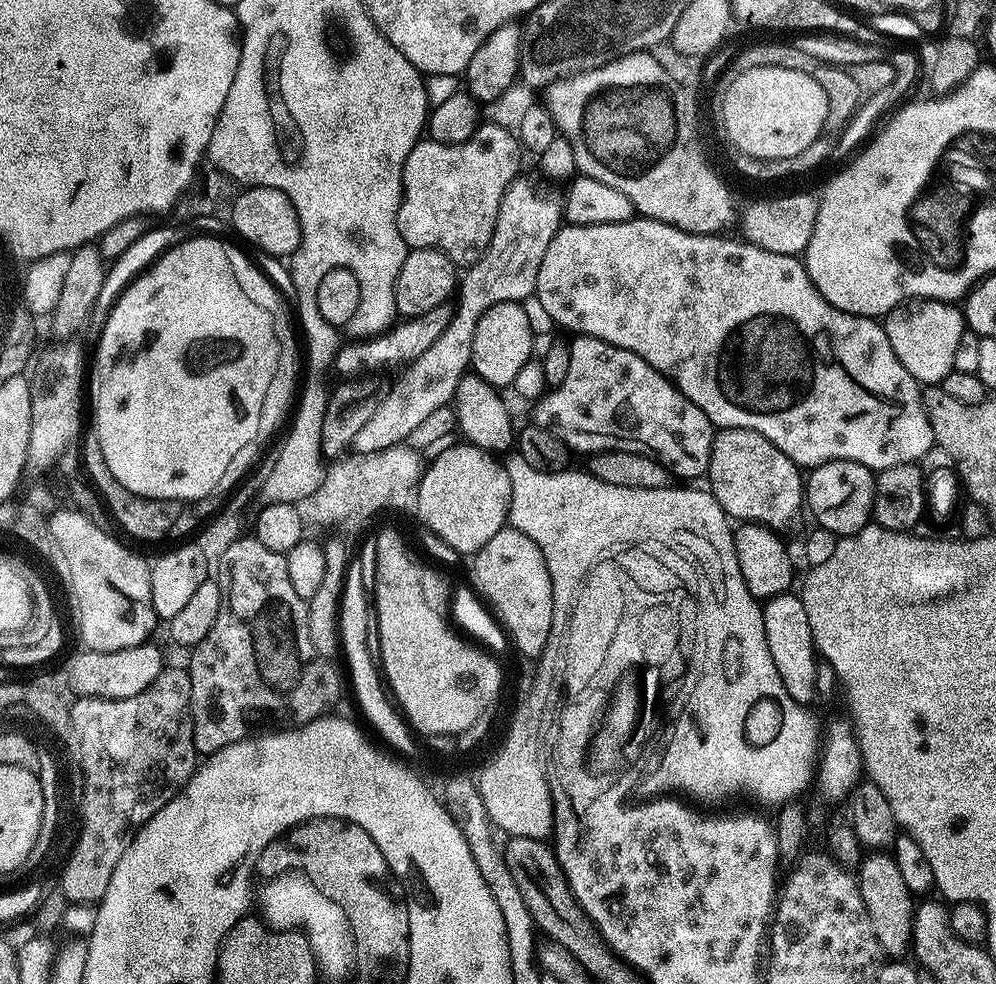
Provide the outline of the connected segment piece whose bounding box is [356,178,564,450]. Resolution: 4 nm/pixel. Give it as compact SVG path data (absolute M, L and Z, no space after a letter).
M524 179L513 180L506 190L498 210L494 234L483 258L479 264L471 265L465 271L468 272L465 276L463 273L450 326L442 330L442 335L430 345L426 354L403 369L404 376L397 378L396 385L384 397L379 397L374 418L370 418L370 422L360 428L357 445L369 445L375 450L405 443L408 436L414 434L414 429L430 414L434 414L434 410L449 407L458 390L458 382L462 382L472 363L474 330L478 330L478 318L482 318L490 306L498 306L498 302L523 302L527 296L535 293L542 258L546 258L546 249L550 247L550 242L554 242L554 234L562 227L564 205L561 197L555 196L550 189Z

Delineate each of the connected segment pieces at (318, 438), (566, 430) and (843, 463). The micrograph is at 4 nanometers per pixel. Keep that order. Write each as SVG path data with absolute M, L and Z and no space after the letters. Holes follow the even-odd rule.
M325 322L322 324L322 336L316 338L316 350L311 350L306 354L308 361L308 376L306 382L300 390L300 402L290 426L282 448L266 478L262 484L261 503L265 504L296 504L305 496L314 494L318 486L324 481L326 466L324 457L321 454L322 446L322 427L325 412L328 409L330 394L328 389L322 384L324 371L329 370L335 363L336 356L342 347L341 332L337 325ZM324 463L324 465L322 464Z
M577 335L573 340L568 344L570 374L562 386L540 397L534 408L535 423L551 428L569 449L583 454L630 450L668 465L673 477L703 477L714 435L706 414L638 354L593 336Z
M828 460L825 464L818 464L806 476L806 508L812 511L815 523L819 527L830 530L836 537L852 536L862 530L872 520L872 507L874 506L874 490L876 489L876 476L873 469L862 466L858 462L849 460Z

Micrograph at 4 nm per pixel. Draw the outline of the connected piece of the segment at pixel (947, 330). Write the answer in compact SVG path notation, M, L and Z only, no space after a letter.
M910 300L893 308L883 317L882 323L898 362L902 362L902 366L906 366L908 373L921 385L939 385L946 374L954 371L958 338L962 338L966 331L964 313L955 303L946 300Z

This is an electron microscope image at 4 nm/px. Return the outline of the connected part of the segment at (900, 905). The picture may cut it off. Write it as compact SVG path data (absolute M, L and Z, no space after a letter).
M884 850L868 853L869 856L861 862L858 871L862 902L866 902L866 914L870 914L870 923L874 926L874 934L878 934L880 947L889 957L900 958L904 951L909 951L912 943L914 893L906 886L895 856Z

